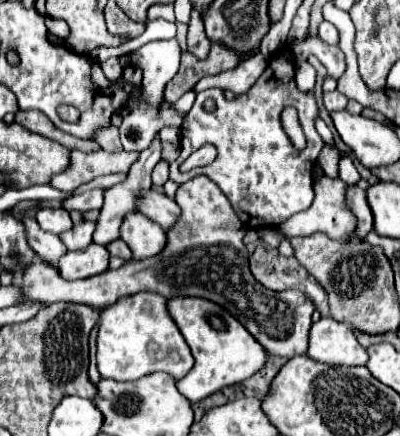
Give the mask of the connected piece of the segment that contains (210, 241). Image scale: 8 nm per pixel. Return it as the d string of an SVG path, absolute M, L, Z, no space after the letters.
M197 175L183 183L177 189L175 201L181 205L183 213L173 225L173 229L167 231L167 247L157 255L149 257L145 261L133 261L129 259L121 269L109 269L101 275L95 275L91 279L81 279L81 281L65 281L57 269L51 265L45 265L41 259L37 259L29 269L23 273L23 289L25 289L25 299L27 301L45 301L45 303L55 303L55 301L73 301L73 303L85 303L95 309L103 309L117 301L123 295L133 295L139 291L153 291L161 293L165 297L203 297L213 303L219 303L225 307L237 321L245 325L245 329L271 353L279 357L297 357L305 355L307 343L309 343L309 329L311 329L311 315L315 311L313 303L297 289L287 289L287 291L269 291L261 283L257 283L249 271L247 263L247 249L243 243L245 237L245 225L239 221L239 217L233 213L227 197L219 191L219 187L207 177L207 175Z

